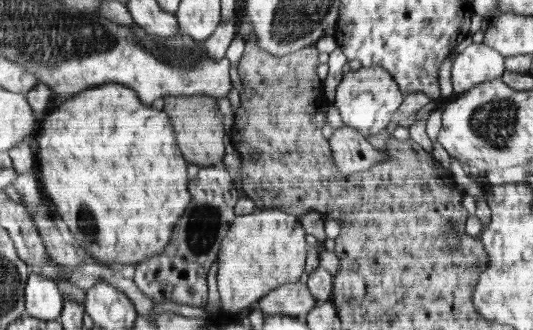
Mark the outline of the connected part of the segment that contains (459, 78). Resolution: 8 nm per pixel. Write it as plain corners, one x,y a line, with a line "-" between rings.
483,42
469,44
451,65
455,96
474,90
478,84
507,76
505,57

